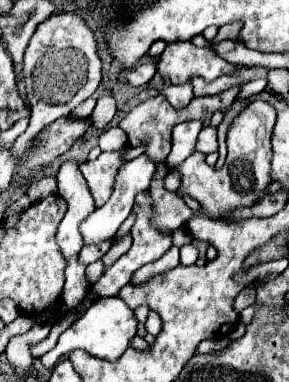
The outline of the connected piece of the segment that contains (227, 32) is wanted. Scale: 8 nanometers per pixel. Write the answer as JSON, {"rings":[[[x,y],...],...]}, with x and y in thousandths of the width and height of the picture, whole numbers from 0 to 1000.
{"rings":[[[813,55],[806,60],[768,68],[747,97],[730,107],[734,115],[758,113],[772,105],[813,105],[837,73],[841,60],[830,55]]]}

